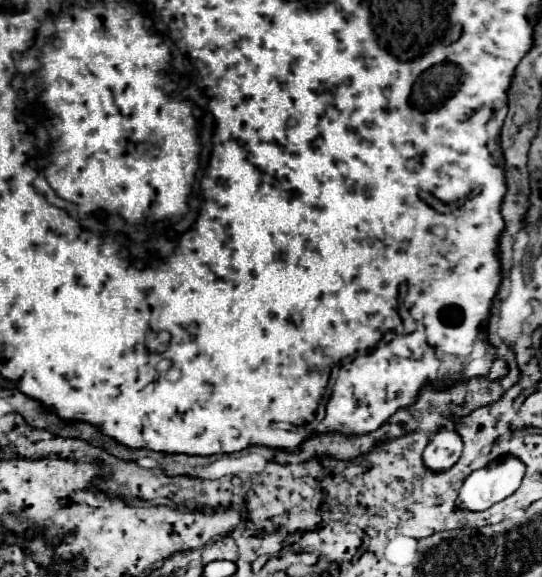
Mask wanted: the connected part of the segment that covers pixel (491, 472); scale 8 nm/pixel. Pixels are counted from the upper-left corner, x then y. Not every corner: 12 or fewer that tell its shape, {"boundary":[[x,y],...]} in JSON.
{"boundary":[[504,455],[466,477],[458,503],[484,511],[520,487],[526,465]]}

